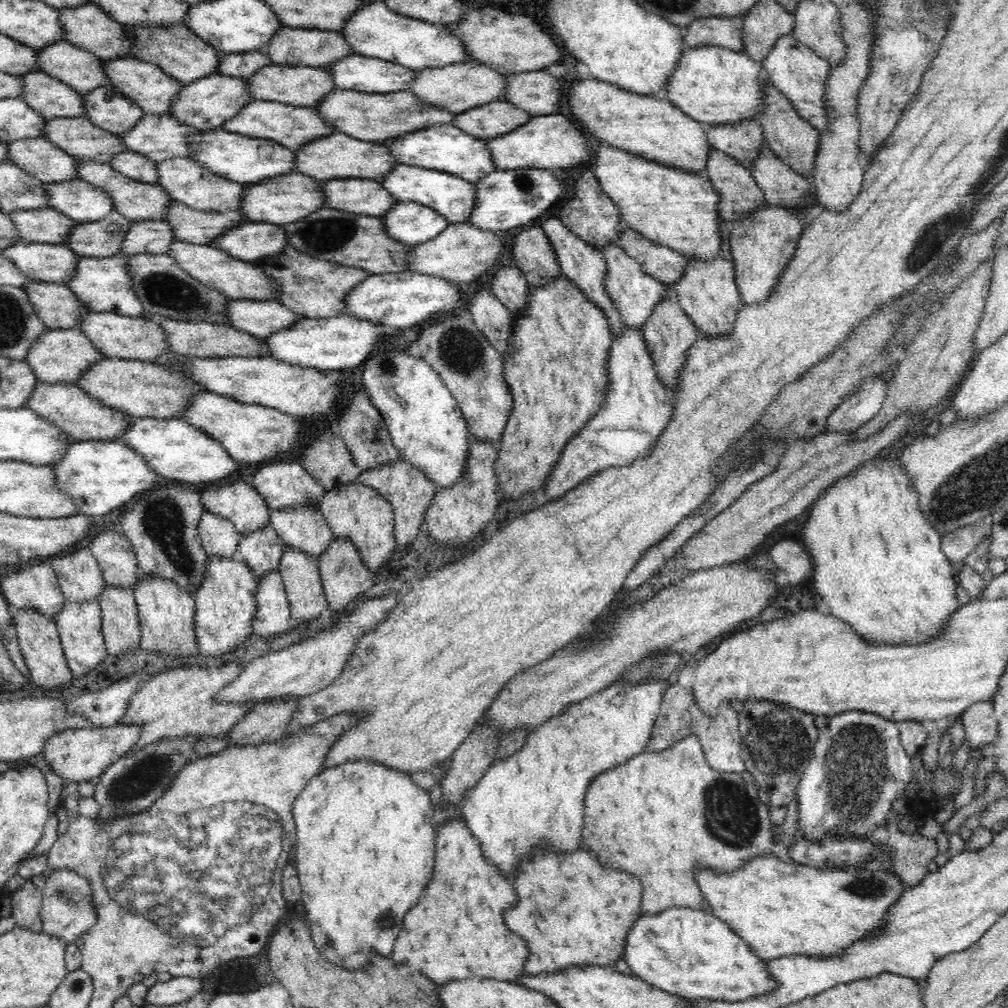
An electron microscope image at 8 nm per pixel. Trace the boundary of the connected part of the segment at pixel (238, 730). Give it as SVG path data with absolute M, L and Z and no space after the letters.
M273 698L256 703L229 731L228 745L274 742L284 737L300 698Z

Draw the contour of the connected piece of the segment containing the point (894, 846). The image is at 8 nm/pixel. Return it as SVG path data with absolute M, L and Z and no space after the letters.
M894 812L889 814L889 822L885 826L888 830L892 869L906 887L920 884L929 874L928 863L939 854L936 840L916 832L908 835L900 831L898 822L894 819Z

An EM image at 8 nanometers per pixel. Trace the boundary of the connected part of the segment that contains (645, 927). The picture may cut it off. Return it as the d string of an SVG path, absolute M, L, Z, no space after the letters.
M668 908L664 909L664 912L656 915L642 914L630 927L625 938L623 959L627 962L630 970L632 970L632 976L652 985L652 987L660 988L660 990L669 992L672 995L681 996L684 999L712 999L736 1002L751 999L759 994L773 991L776 988L776 981L772 979L772 975L770 975L770 971L768 971L765 965L765 961L759 956L756 956L755 952L752 952L752 949L745 940L742 940L722 919L715 918L710 912L692 908Z

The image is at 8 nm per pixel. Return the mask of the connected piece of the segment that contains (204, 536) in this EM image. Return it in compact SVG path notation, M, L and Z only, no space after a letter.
M204 511L198 525L199 535L207 555L236 557L240 533L235 524L221 516Z

